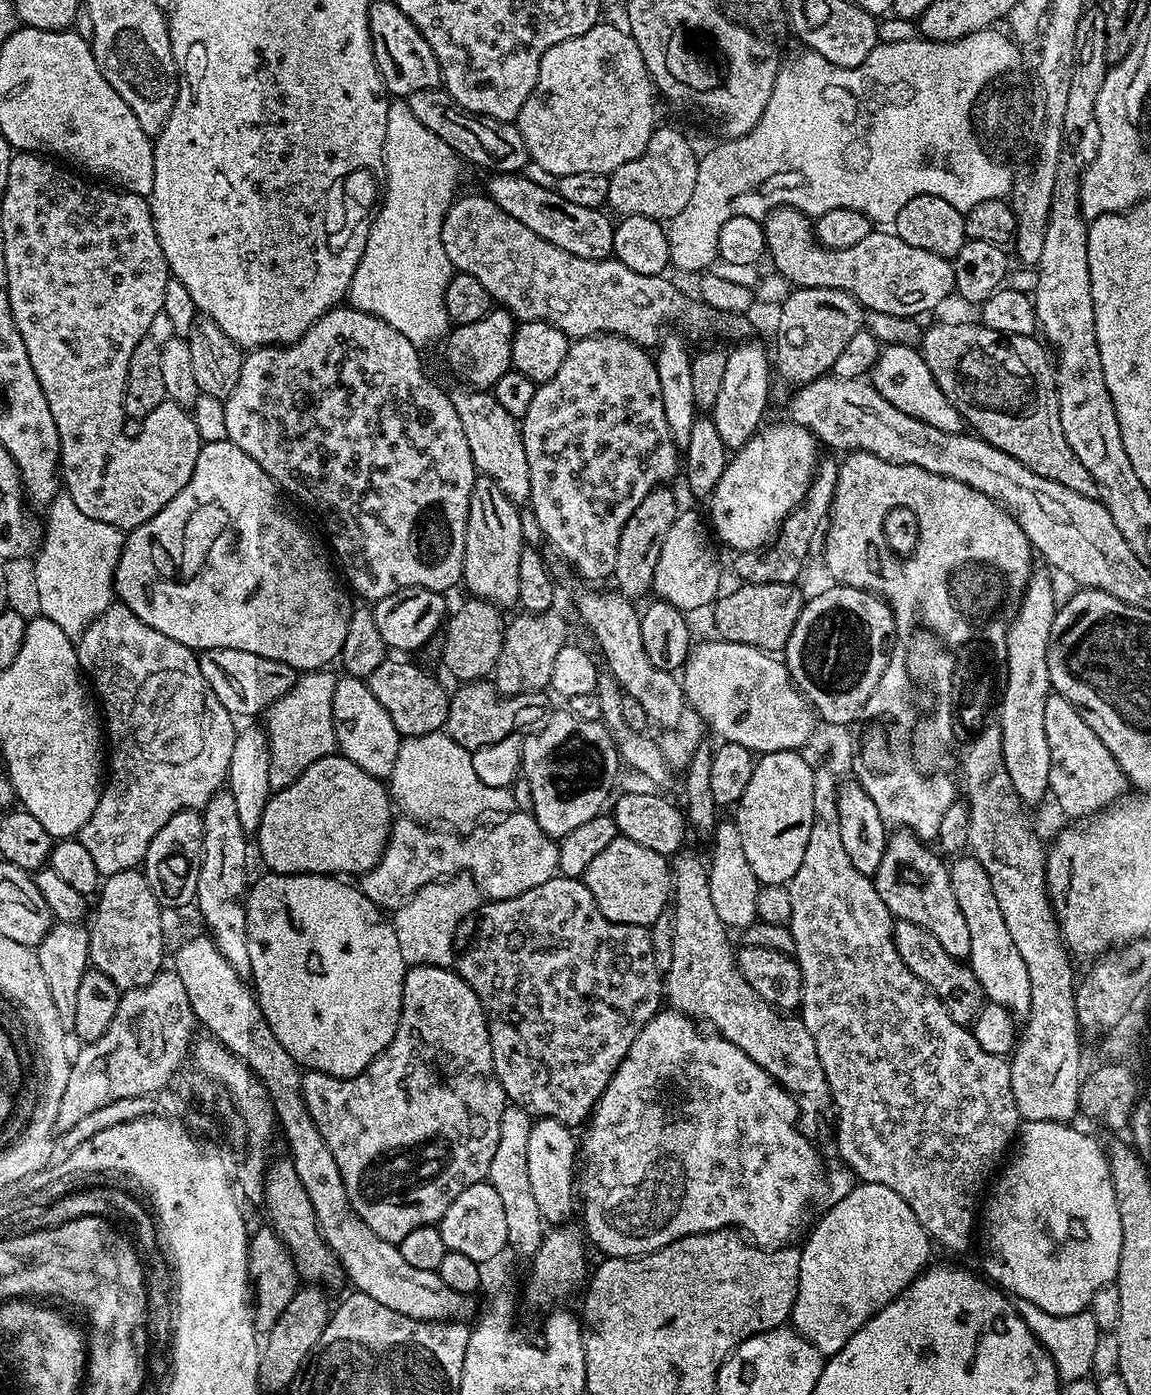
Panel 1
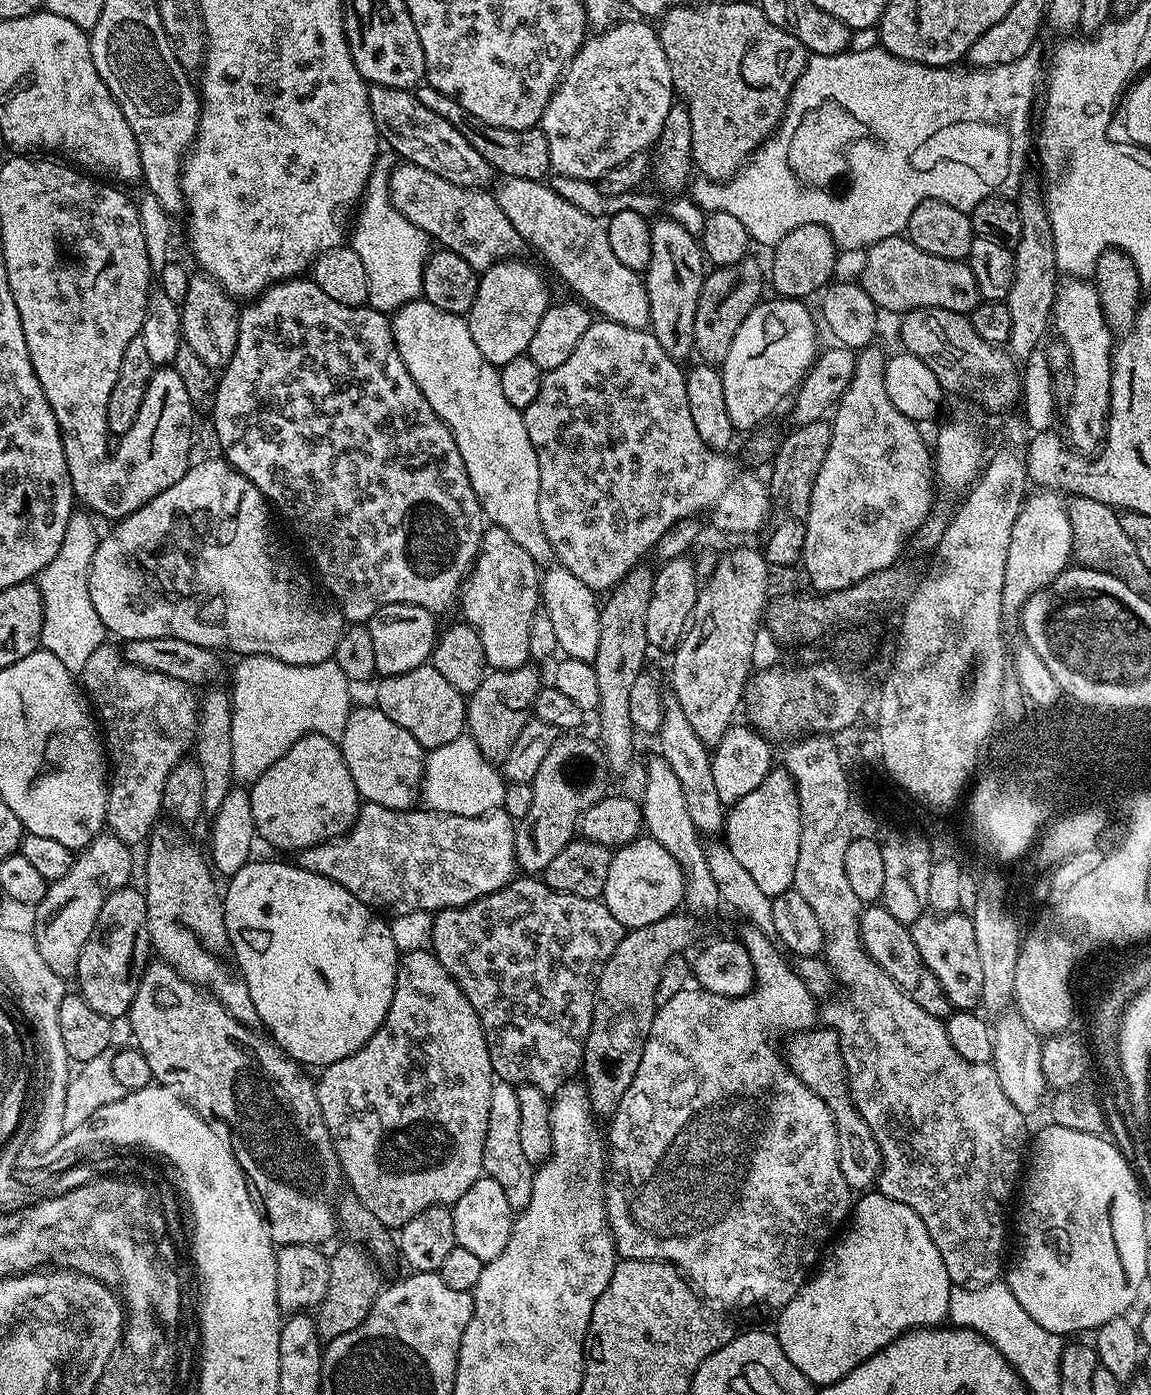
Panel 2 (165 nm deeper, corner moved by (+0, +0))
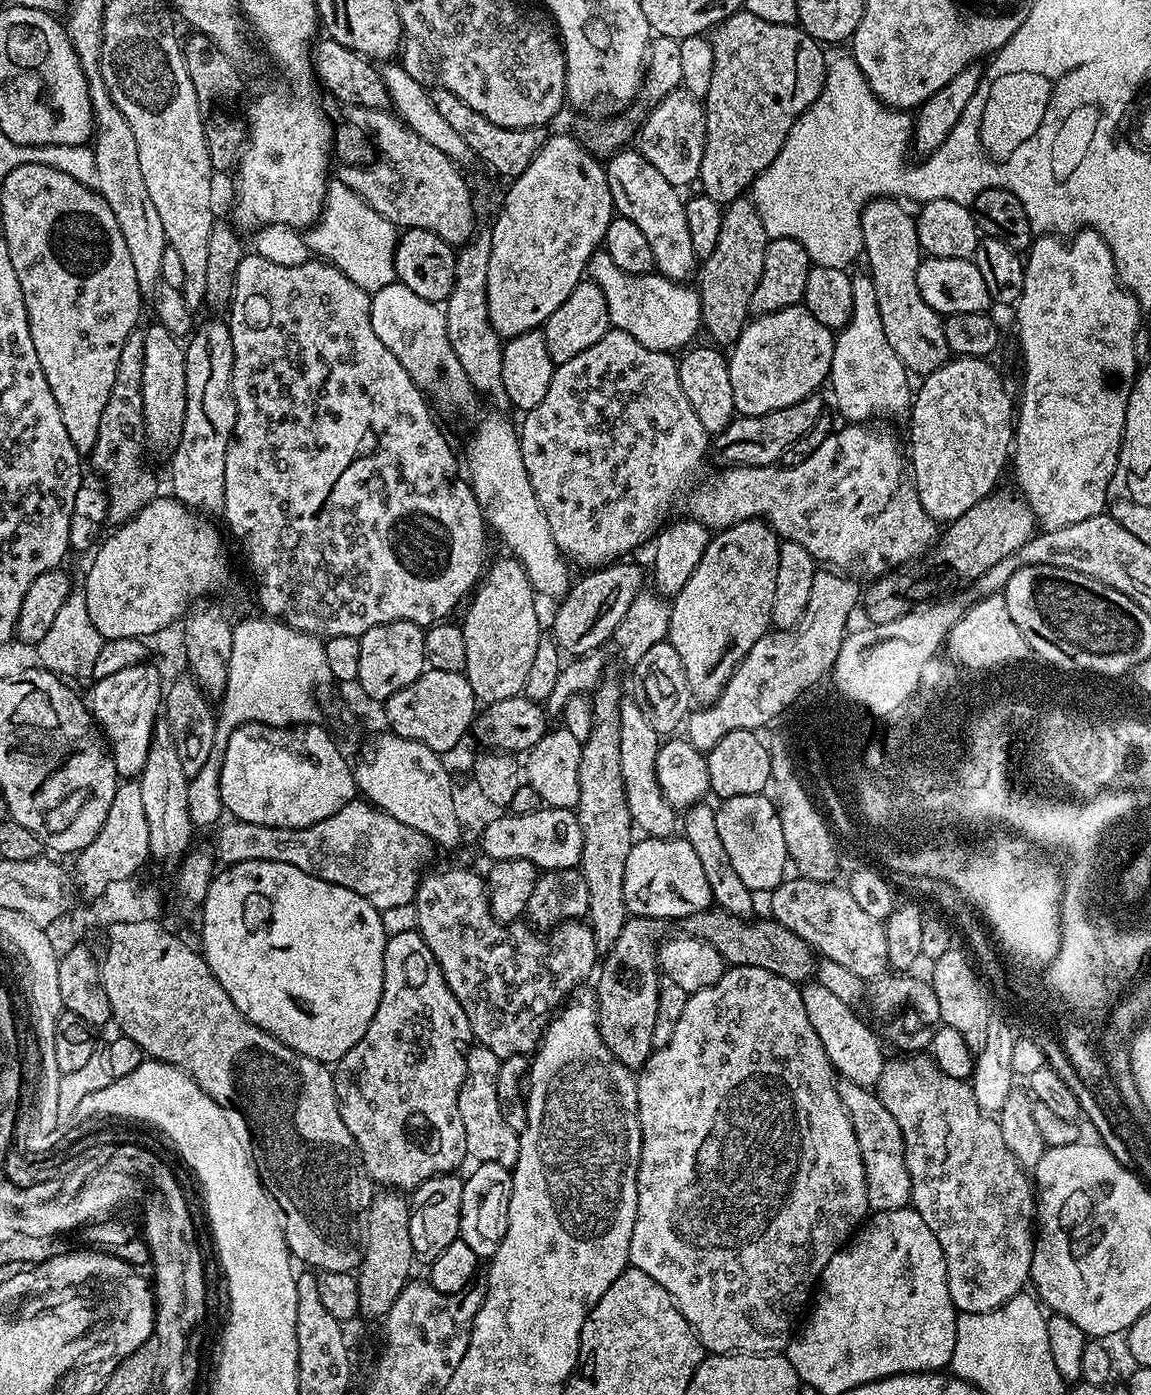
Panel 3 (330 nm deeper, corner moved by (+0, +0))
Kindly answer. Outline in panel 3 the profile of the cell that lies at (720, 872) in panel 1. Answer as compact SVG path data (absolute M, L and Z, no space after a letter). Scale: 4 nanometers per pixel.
M758 966L729 967L722 974L722 978L718 978L718 982L714 982L714 986L706 986L702 990L689 995L686 1010L682 1010L682 1018L678 1018L678 1026L674 1026L674 1034L670 1038L670 1042L665 1048L655 1049L652 1057L644 1063L644 1067L639 1069L638 1072L636 1089L638 1090L638 1114L640 1115L640 1129L642 1130L642 1150L638 1162L638 1214L634 1218L634 1234L630 1234L628 1262L631 1267L650 1274L650 1278L654 1278L654 1282L658 1282L658 1286L662 1286L662 1290L668 1292L668 1295L676 1303L677 1310L684 1315L686 1322L690 1322L690 1326L696 1332L696 1337L702 1342L702 1346L712 1354L783 1353L787 1349L789 1340L793 1339L794 1329L797 1327L798 1321L817 1287L826 1262L830 1262L830 1258L834 1258L834 1254L839 1248L847 1245L853 1233L865 1223L870 1212L868 1199L866 1198L866 1174L864 1173L862 1154L858 1150L858 1138L854 1134L854 1126L842 1106L842 1098L836 1089L837 1077L834 1075L832 1064L827 1058L826 1050L822 1046L822 1040L815 1033L809 1015L806 1014L806 1006L803 1005L800 991L801 989L797 985L790 983L786 978L782 978L770 970L762 970Z

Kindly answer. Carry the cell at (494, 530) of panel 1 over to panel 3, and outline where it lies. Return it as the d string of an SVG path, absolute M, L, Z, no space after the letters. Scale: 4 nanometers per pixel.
M508 554L491 564L492 561L471 593L467 601L468 613L462 619L466 638L466 666L463 673L477 701L485 705L523 693L542 635L540 616L536 613L538 596L532 590L526 570Z

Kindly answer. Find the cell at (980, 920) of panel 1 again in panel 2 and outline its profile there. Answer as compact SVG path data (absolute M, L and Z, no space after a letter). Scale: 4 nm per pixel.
M1015 1010L1004 1012L995 1022L990 1063L998 1074L998 1082L1002 1082L1002 1091L1010 1102L1014 1102L1014 1106L1018 1106L1020 1112L1036 1112L1046 1093L1042 1074L1042 1037Z

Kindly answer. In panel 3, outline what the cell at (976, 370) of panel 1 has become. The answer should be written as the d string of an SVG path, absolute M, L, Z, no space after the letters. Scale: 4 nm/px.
M881 198L870 201L864 207L860 216L864 235L862 256L868 259L866 271L874 282L878 310L882 313L882 330L886 330L890 346L894 346L894 354L902 358L909 373L927 374L947 364L950 353L941 313L926 306L926 302L922 302L922 294L918 294L918 266L922 249L918 242L915 215L911 211L908 213L903 206L899 199Z

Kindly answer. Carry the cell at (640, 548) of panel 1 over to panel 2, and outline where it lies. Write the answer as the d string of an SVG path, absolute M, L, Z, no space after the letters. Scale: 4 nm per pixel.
M637 566L624 576L616 587L607 593L600 610L598 622L598 654L591 660L593 670L598 674L598 702L600 707L600 736L598 743L604 754L609 773L624 772L632 764L632 736L634 729L630 722L630 689L634 678L645 671L644 659L650 653L646 638L646 609L650 606L654 575L644 566Z

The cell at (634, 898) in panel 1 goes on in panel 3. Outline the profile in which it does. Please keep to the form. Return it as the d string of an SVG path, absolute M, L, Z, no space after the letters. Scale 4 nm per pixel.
M640 838L626 858L624 897L629 913L645 920L682 922L690 914L713 907L710 883L702 870L701 859L685 838Z

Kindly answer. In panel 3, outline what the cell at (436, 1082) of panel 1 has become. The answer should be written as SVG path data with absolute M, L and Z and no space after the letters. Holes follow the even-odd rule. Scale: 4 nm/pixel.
M413 930L406 934L394 934L388 938L386 942L386 950L384 951L384 977L382 978L382 998L378 1002L378 1010L374 1010L374 1018L370 1018L370 1026L366 1026L366 1034L362 1034L360 1044L354 1046L350 1055L347 1057L344 1068L344 1080L342 1076L342 1083L338 1088L338 1095L342 1101L342 1111L344 1113L344 1121L346 1122L346 1130L350 1130L350 1134L354 1134L354 1142L358 1146L360 1151L360 1157L364 1163L364 1169L368 1172L368 1177L372 1179L373 1185L383 1186L388 1190L414 1190L422 1182L426 1182L430 1178L435 1176L446 1176L457 1171L456 1167L459 1166L463 1160L466 1160L468 1151L466 1150L466 1126L462 1126L462 1113L458 1110L458 1094L459 1088L464 1085L464 1079L466 1078L466 1058L468 1057L468 1050L470 1047L470 1041L473 1039L472 1031L470 1030L470 1022L466 1022L466 1014L462 1010L462 1006L458 1002L458 998L454 998L454 994L450 990L450 986L446 986L446 978L442 974L442 970L438 966L438 962L434 958L434 954L430 954L430 946L426 946L426 942L420 936L420 933ZM448 1084L453 1084L453 1088L448 1092L448 1100L444 1100L443 1092L447 1090Z

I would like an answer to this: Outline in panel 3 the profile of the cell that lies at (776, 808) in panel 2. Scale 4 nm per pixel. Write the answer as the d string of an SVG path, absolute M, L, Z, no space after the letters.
M767 795L739 796L723 801L715 809L719 837L727 851L735 873L753 894L771 893L783 884L790 861L786 850L786 834L782 834L780 809Z

